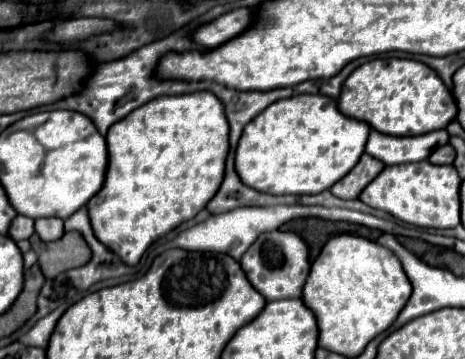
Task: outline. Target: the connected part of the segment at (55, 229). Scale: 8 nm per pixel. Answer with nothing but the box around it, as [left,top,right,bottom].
[36,219,64,241]

